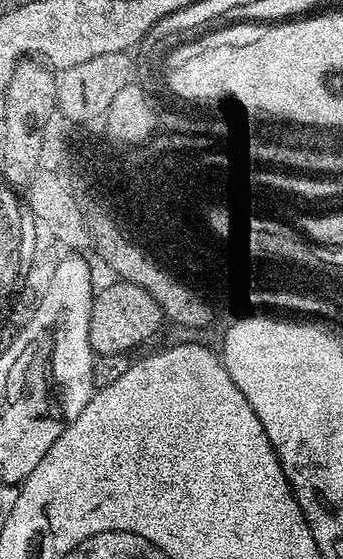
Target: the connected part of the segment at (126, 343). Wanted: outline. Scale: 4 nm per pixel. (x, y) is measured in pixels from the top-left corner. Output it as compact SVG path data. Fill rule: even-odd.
M114 280L105 290L98 292L91 307L91 347L94 354L106 357L116 353L128 354L129 349L144 343L148 337L157 333L157 328L163 322L163 314L159 303L135 283Z

